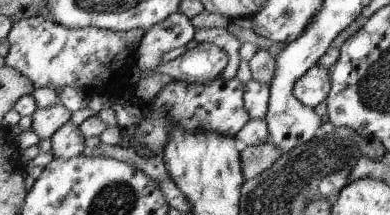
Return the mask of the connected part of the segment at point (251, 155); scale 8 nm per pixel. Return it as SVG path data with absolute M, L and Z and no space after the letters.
M268 140L256 146L243 148L238 157L242 180L245 181L258 176L263 170L269 168L273 162L276 162L282 154Z

